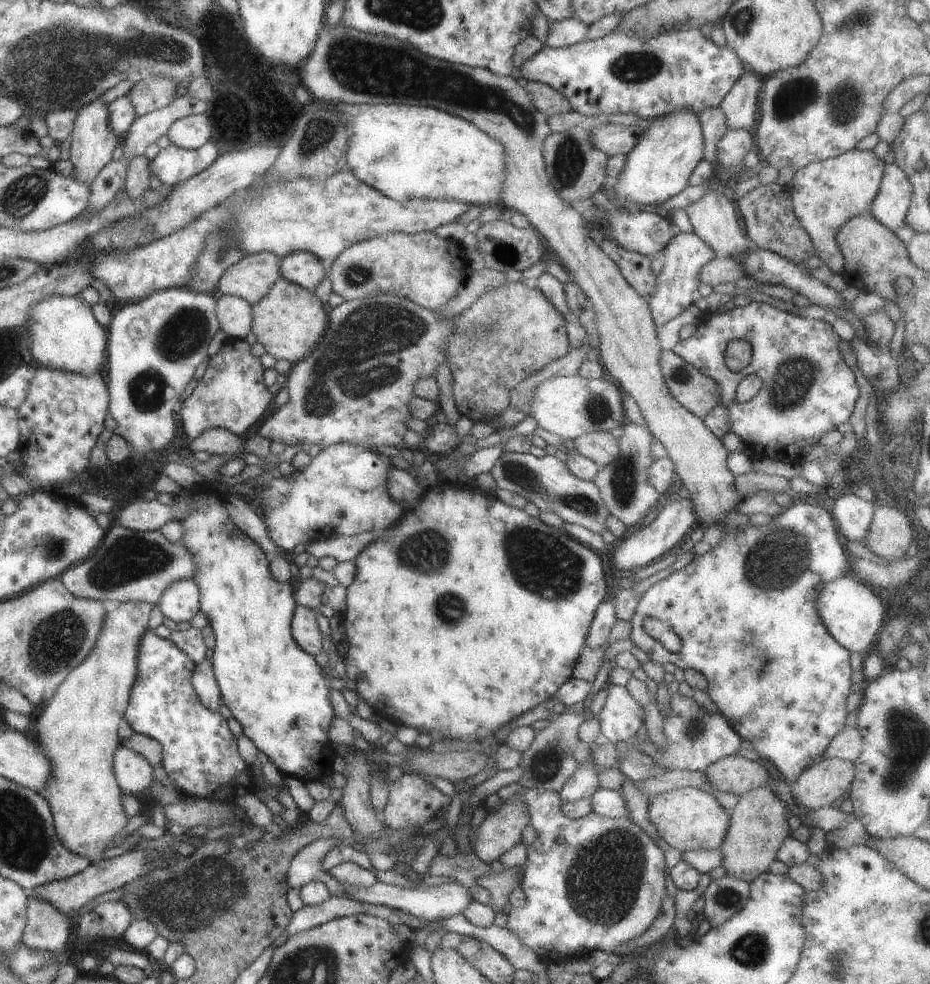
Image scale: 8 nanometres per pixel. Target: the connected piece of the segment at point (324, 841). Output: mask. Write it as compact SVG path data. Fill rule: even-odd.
M325 837L318 838L309 844L306 844L303 848L300 848L295 856L291 859L291 862L288 866L288 871L286 872L286 885L289 889L300 888L307 881L318 880L326 884L330 895L335 895L338 897L345 897L342 891L338 888L339 883L331 878L326 872L323 872L320 869L319 863L321 859L338 843L338 840L335 837Z

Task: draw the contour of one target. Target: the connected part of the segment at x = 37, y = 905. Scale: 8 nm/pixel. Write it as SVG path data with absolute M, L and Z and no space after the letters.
M40 898L26 900L26 921L20 942L32 949L58 953L69 938L69 918Z

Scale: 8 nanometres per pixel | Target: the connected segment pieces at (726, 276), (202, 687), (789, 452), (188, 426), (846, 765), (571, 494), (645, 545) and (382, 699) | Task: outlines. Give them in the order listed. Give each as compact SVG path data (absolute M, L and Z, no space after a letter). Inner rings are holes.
M713 257L697 271L699 284L709 284L711 287L724 282L735 284L738 278L743 276L747 275L744 274L744 270L735 258Z
M206 656L201 662L194 665L190 681L201 704L207 710L217 713L222 702L218 686L212 675L209 656Z
M750 301L723 312L701 312L695 326L695 332L689 338L679 339L672 351L717 383L719 403L726 406L730 432L741 438L750 454L791 465L798 463L802 453L816 445L825 431L848 420L859 391L852 370L839 355L837 346L840 338L829 323L794 315L767 303ZM749 374L761 380L761 387L747 402L737 402L735 388Z
M244 338L226 339L219 350L207 358L203 376L176 409L181 428L191 440L207 429L217 428L229 431L236 437L241 436L265 414L273 396L263 385L264 369L259 359L251 355L249 346Z
M821 756L802 770L792 783L785 783L795 804L812 811L828 807L833 800L845 796L854 773L851 761Z
M533 450L529 453L503 451L489 470L496 482L496 489L505 489L518 494L526 502L533 502L540 511L556 514L563 522L578 524L598 535L605 526L609 511L601 500L599 491L593 481L575 478L565 463L554 455L546 455Z
M684 493L681 497L677 502L661 506L661 510L657 512L657 516L646 527L641 527L632 532L632 535L623 539L616 548L612 551L608 550L609 554L611 554L613 564L617 566L621 573L625 570L630 570L633 573L639 568L657 561L671 548L679 547L679 540L684 538L683 536L689 530L693 530L693 524L697 522L696 516L694 515L694 511L687 506L687 499L689 499L687 495Z
M432 479L425 485L425 490L420 494L419 502L405 510L400 518L386 529L383 529L383 534L371 543L360 553L355 556L353 560L356 566L356 573L353 581L346 586L345 596L345 613L340 615L341 626L344 626L344 636L347 636L347 642L349 642L349 649L347 655L343 659L345 667L345 676L349 680L355 682L354 692L356 696L364 700L372 710L379 716L388 719L391 722L395 722L398 725L411 726L416 728L421 733L429 734L432 740L437 739L451 739L458 738L461 740L472 741L490 741L493 738L493 734L507 724L513 718L517 718L520 714L527 713L537 704L542 703L549 697L552 697L556 690L569 679L572 678L573 666L579 664L582 660L581 646L584 644L586 634L594 617L595 609L598 608L600 602L606 597L605 594L605 581L603 580L603 568L601 568L601 562L599 558L592 552L587 544L580 543L578 540L572 539L570 536L566 536L564 532L552 526L546 525L541 522L537 517L528 516L523 509L516 509L512 506L502 503L494 495L485 493L482 489L467 488L463 489L461 485L452 484L447 481L437 481Z

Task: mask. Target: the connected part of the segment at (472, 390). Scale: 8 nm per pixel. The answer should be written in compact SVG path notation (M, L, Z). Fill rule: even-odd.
M523 280L507 281L501 286L486 290L453 324L453 334L447 340L447 366L453 378L456 410L473 423L488 421L501 414L508 406L508 392L531 373L563 356L569 350L562 314L536 288L528 287Z

